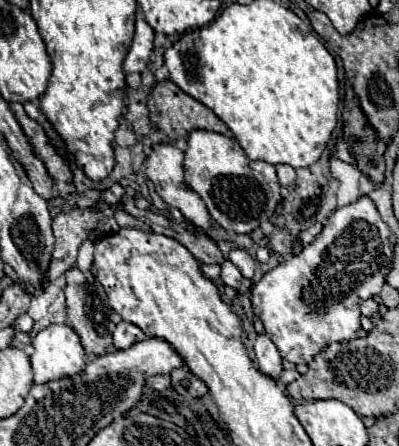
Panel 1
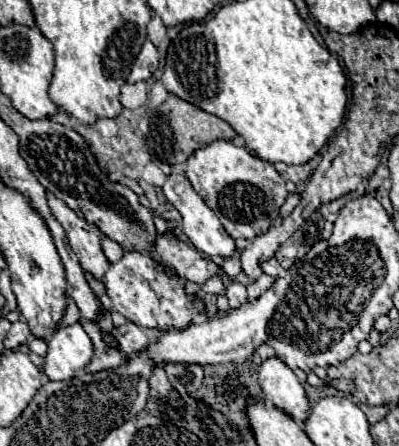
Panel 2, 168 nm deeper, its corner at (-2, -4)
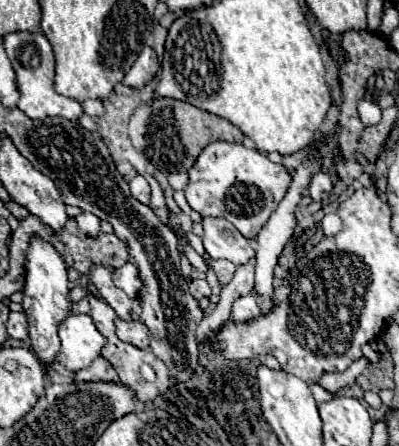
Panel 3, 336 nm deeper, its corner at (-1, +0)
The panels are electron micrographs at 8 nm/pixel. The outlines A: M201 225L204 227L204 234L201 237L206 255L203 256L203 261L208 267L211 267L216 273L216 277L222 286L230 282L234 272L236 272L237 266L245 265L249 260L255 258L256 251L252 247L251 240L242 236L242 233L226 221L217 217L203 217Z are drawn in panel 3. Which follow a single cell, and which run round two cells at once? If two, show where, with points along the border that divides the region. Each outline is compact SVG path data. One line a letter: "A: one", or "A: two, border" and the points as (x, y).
A: two, border (206, 255), (212, 259), (223, 258), (229, 260), (236, 266)

